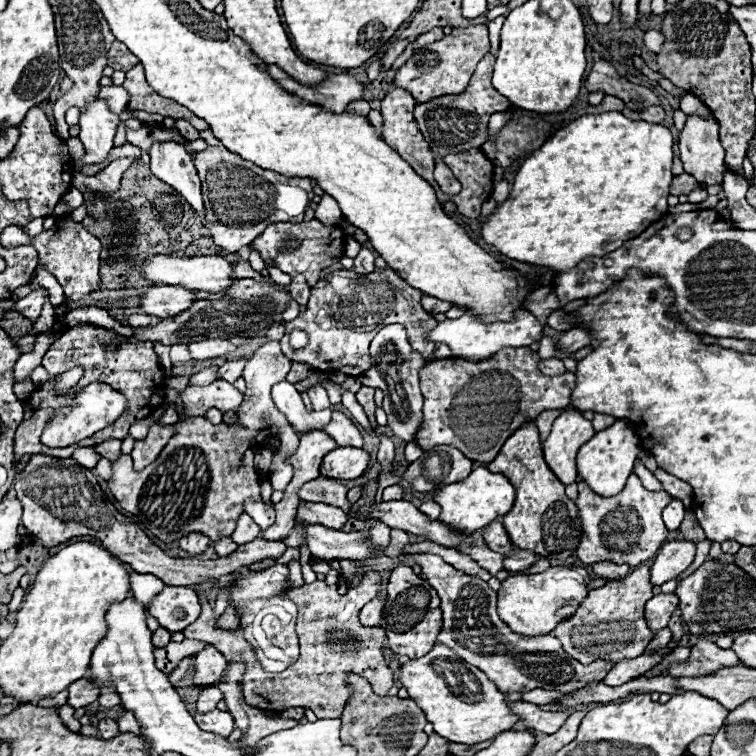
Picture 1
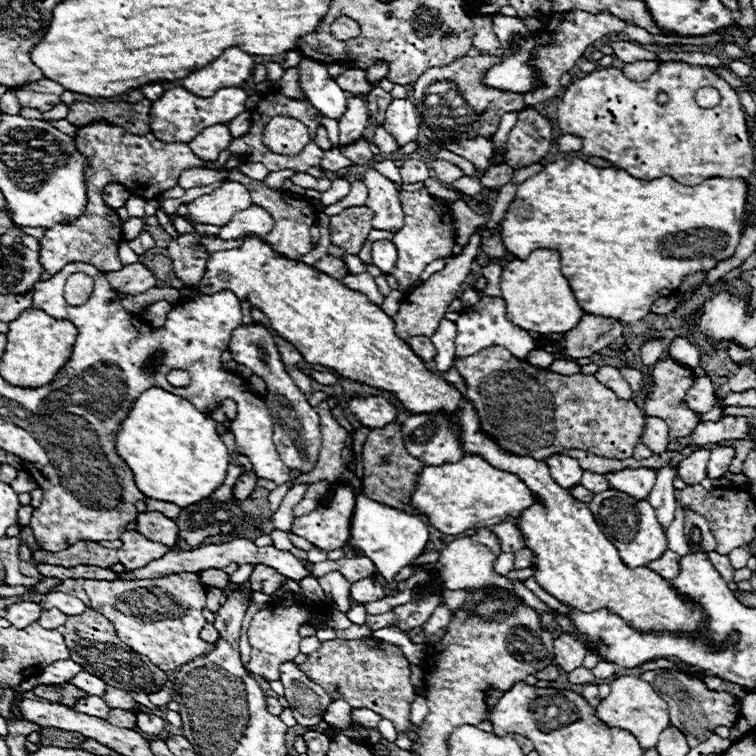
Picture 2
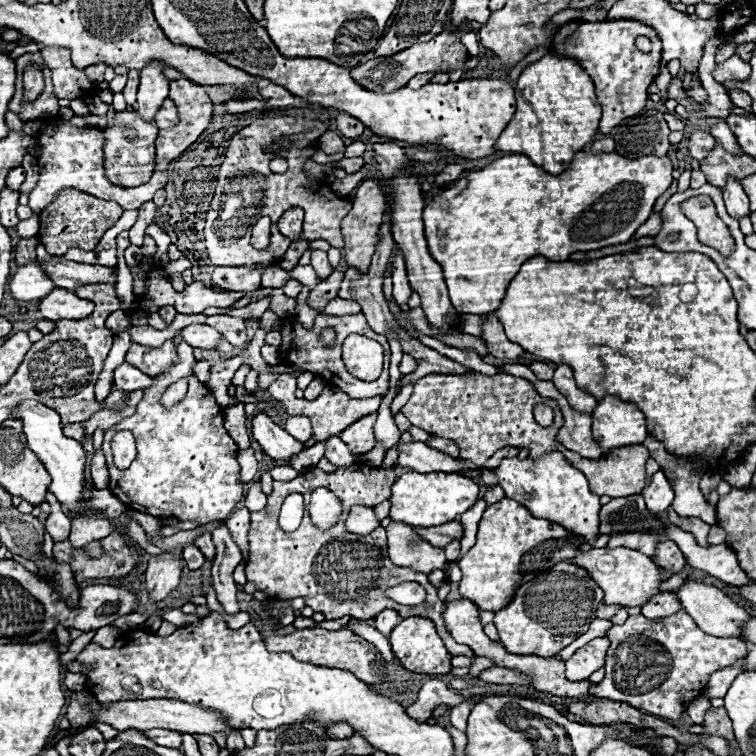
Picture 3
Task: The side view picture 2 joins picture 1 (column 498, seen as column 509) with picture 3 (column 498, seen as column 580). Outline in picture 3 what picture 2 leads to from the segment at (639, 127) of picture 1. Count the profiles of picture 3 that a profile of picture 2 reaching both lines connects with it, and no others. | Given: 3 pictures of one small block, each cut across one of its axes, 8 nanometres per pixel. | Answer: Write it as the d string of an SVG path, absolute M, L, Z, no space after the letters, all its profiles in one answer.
M578 152L574 164L560 176L548 174L524 154L510 154L488 164L484 170L468 172L464 176L466 188L460 194L456 194L456 184L452 184L448 190L434 196L422 214L428 250L444 270L452 306L462 314L482 316L494 312L500 306L510 280L528 258L544 256L552 262L562 262L574 252L600 250L628 242L636 228L650 218L656 198L670 186L672 170L668 156L642 156L630 160L614 152Z

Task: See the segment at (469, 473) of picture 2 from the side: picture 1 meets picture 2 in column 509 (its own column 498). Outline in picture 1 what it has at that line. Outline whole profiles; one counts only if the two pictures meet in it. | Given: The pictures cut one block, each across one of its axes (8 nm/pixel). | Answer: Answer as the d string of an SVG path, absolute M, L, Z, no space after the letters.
M478 466L470 472L466 480L446 484L434 492L434 502L442 506L442 514L438 516L440 522L452 526L454 530L462 532L476 532L486 528L490 522L506 516L506 512L514 506L514 486L504 474L490 472L486 466Z

